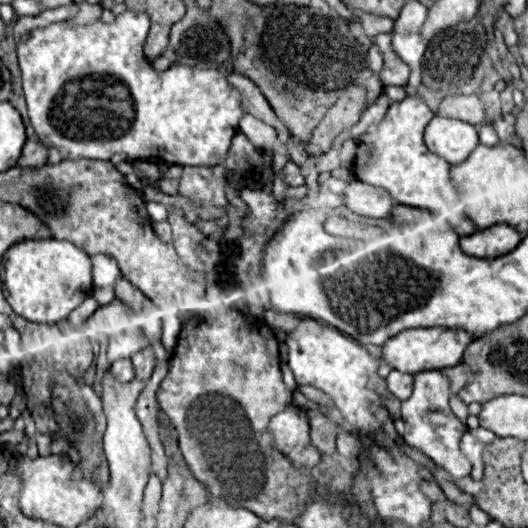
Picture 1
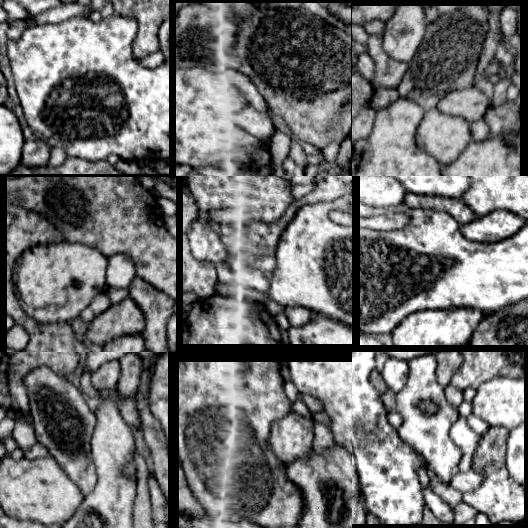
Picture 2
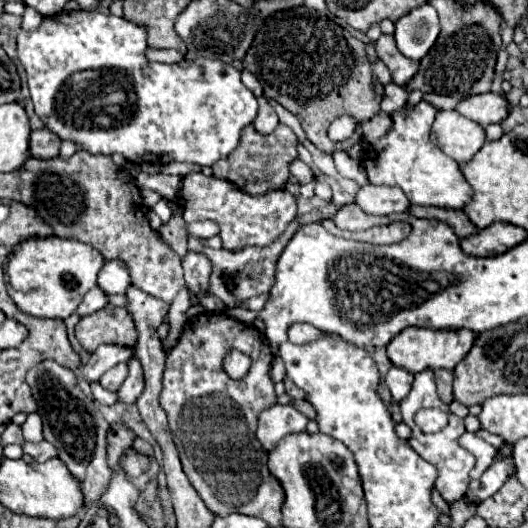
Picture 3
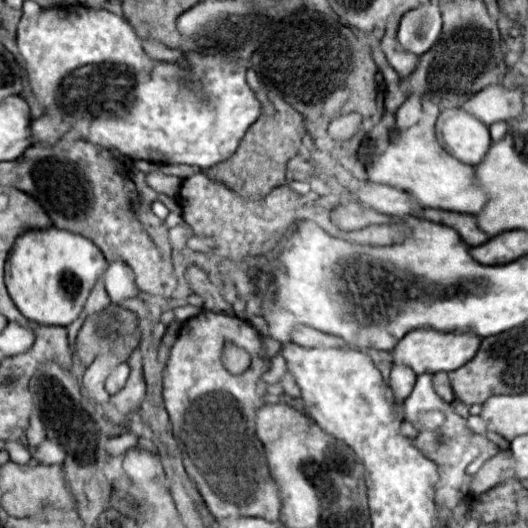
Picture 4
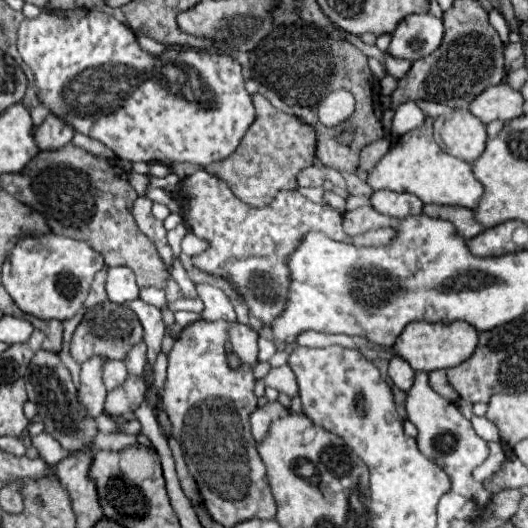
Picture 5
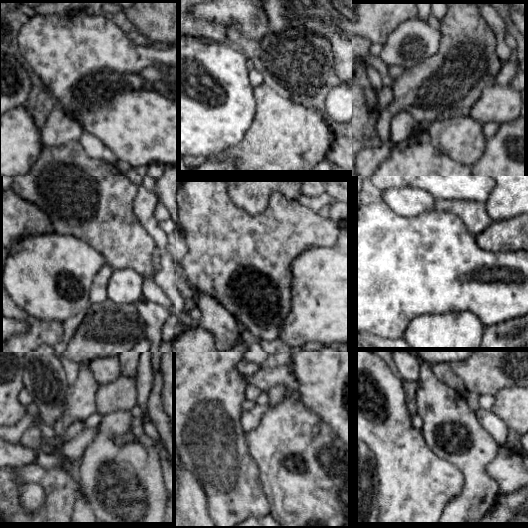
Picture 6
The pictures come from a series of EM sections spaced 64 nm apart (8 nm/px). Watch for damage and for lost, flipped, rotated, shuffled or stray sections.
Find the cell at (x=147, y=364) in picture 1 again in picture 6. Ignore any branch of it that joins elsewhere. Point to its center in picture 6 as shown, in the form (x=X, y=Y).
(x=122, y=395)

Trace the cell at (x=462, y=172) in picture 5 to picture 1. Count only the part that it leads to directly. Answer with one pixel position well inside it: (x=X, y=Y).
(x=391, y=155)

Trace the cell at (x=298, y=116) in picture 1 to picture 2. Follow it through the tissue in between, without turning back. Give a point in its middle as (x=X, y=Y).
(x=302, y=68)

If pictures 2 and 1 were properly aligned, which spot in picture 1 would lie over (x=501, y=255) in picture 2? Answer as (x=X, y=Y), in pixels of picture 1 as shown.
(x=498, y=272)

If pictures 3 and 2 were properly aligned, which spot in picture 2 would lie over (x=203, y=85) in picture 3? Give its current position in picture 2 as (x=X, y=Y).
(x=194, y=90)

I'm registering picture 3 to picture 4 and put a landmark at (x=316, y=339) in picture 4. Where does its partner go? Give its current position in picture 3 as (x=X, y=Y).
(x=314, y=338)

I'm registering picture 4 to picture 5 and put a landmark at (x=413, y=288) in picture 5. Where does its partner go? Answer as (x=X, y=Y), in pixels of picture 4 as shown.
(x=416, y=293)

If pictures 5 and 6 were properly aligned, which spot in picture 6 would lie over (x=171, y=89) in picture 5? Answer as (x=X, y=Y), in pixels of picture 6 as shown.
(x=171, y=91)

